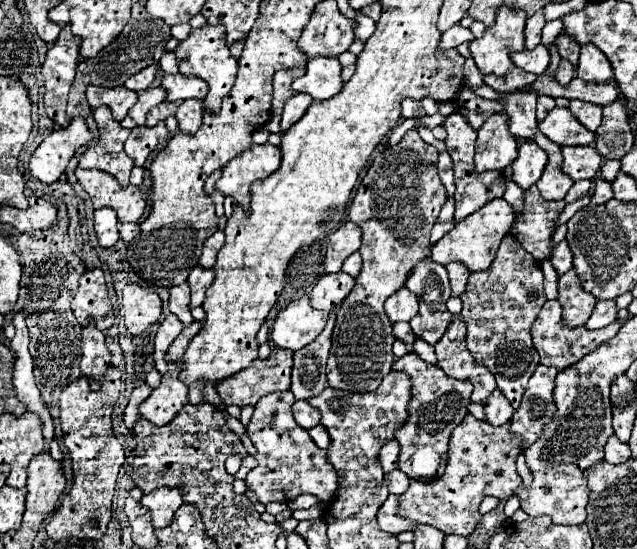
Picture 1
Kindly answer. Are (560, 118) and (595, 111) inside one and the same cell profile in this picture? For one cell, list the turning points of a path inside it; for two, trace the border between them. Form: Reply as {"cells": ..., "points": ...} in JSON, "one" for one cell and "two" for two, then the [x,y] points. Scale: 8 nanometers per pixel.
{"cells":"two","points":[[568,108],[584,127],[595,132]]}

